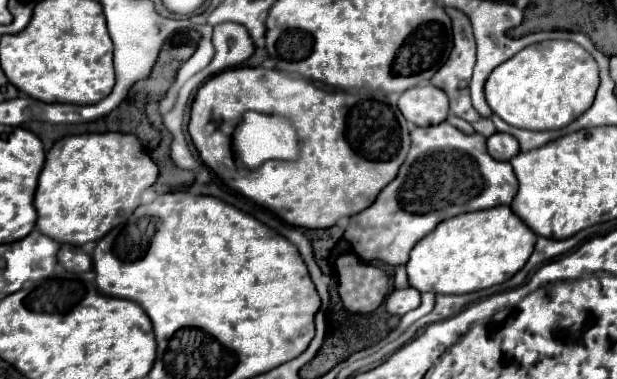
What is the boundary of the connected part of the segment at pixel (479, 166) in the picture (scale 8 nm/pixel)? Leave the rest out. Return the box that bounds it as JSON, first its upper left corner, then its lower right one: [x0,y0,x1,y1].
[345,122,517,266]

